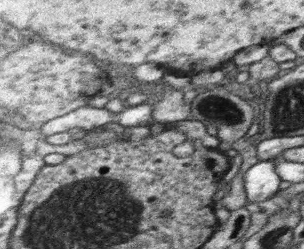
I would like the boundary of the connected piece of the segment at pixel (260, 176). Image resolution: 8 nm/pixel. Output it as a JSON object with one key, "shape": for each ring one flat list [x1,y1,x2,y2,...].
{"shape":[[261,161,244,172,245,190,249,203,262,203,280,192,282,178,276,171,278,162]]}

